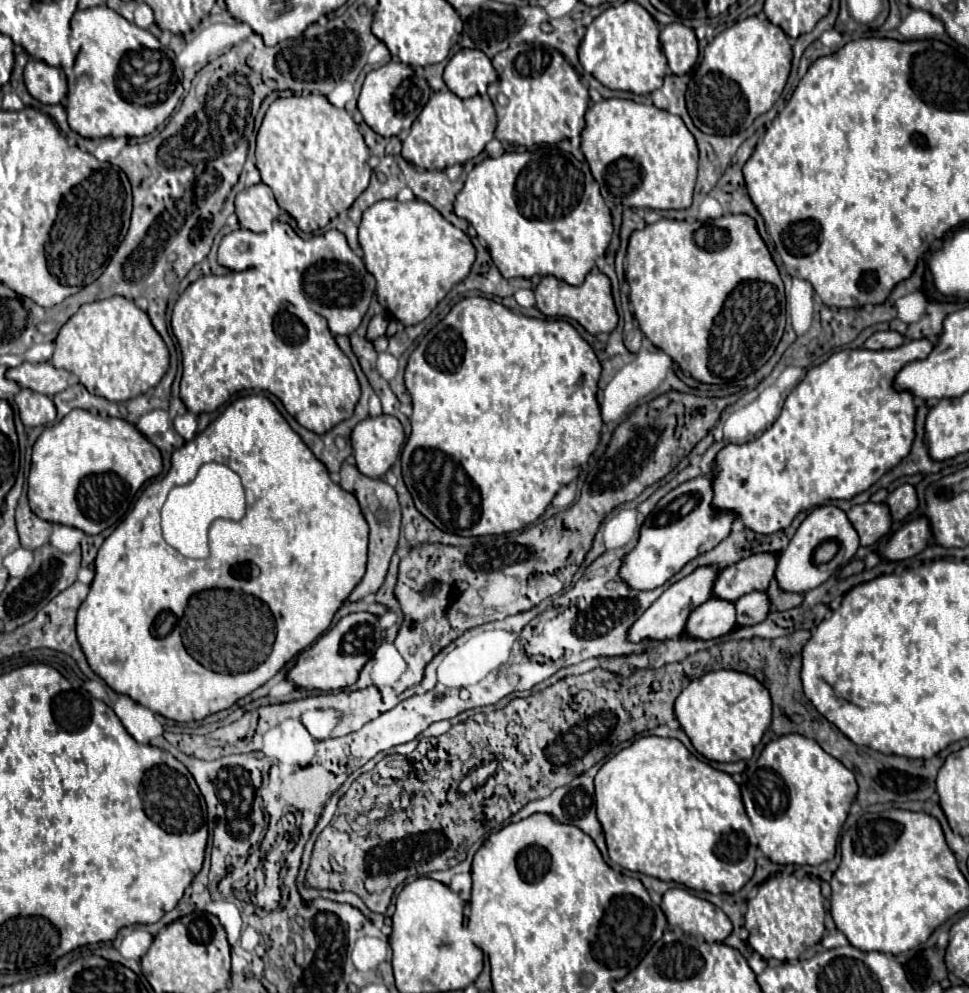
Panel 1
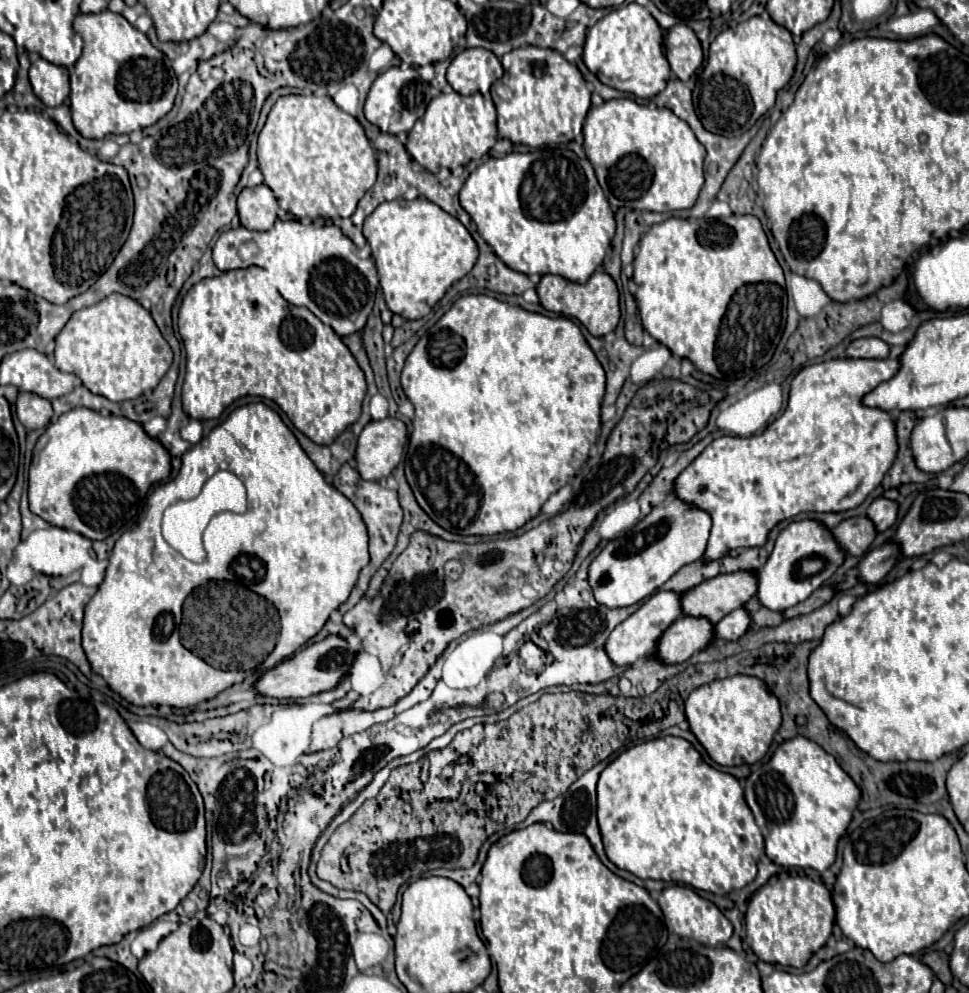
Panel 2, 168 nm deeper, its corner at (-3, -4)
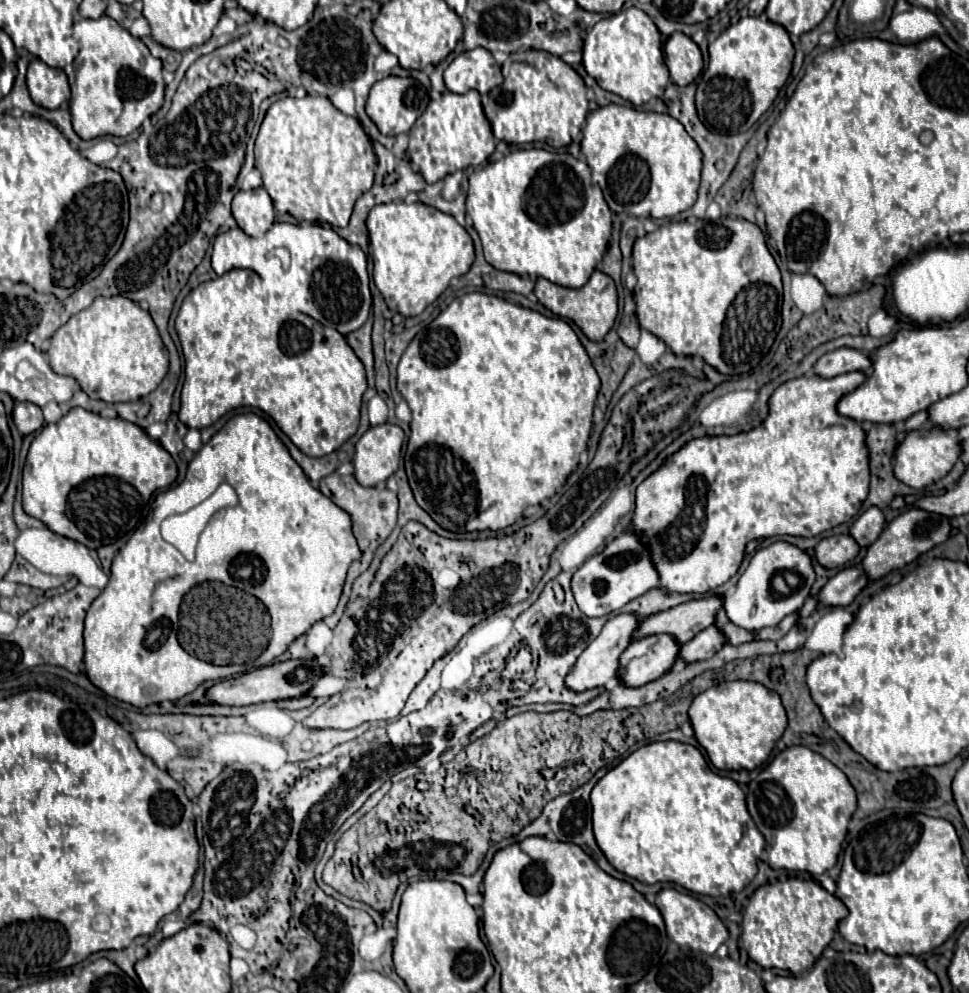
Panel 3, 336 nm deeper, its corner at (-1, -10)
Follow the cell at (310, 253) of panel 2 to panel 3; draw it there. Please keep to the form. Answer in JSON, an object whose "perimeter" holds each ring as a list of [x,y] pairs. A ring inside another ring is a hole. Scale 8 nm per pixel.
{"perimeter":[[[274,223],[272,229],[258,239],[246,237],[238,227],[230,229],[228,233],[220,233],[214,239],[212,269],[216,271],[217,277],[222,277],[230,269],[256,271],[262,289],[270,295],[278,295],[280,305],[286,311],[298,309],[322,325],[340,331],[342,335],[360,329],[370,313],[372,297],[368,289],[366,255],[358,245],[350,245],[330,227]]]}

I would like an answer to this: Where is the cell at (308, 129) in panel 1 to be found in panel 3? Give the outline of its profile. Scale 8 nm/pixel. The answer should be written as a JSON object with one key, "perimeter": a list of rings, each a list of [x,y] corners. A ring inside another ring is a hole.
{"perimeter":[[[284,97],[270,105],[256,137],[256,169],[262,173],[264,187],[274,201],[276,211],[290,213],[298,221],[330,223],[332,227],[346,227],[356,199],[366,193],[374,183],[376,155],[372,141],[366,137],[360,121],[338,111],[328,97],[304,99]]]}

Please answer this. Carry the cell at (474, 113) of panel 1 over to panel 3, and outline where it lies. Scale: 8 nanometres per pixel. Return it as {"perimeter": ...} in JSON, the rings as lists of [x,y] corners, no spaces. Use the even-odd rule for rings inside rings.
{"perimeter":[[[446,91],[438,101],[430,101],[430,105],[412,125],[410,145],[406,153],[410,161],[418,167],[422,177],[428,183],[436,183],[444,179],[448,173],[484,163],[492,155],[494,147],[496,139],[492,135],[490,121],[484,115],[478,91],[468,91],[464,95]]]}

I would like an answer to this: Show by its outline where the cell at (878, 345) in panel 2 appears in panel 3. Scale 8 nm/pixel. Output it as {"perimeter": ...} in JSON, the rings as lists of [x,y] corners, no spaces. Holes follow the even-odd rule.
{"perimeter":[[[848,347],[822,355],[814,365],[814,373],[818,377],[826,377],[826,379],[842,375],[842,373],[852,373],[852,371],[860,371],[860,373],[868,375],[872,371],[872,361],[868,355],[864,355],[856,349],[848,349]]]}

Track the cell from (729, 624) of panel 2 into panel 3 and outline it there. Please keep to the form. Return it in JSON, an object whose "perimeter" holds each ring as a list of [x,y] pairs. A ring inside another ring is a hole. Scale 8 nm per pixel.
{"perimeter":[[[712,625],[700,631],[692,641],[682,645],[678,651],[678,659],[682,659],[684,663],[696,663],[696,661],[710,659],[714,653],[718,653],[718,649],[722,649],[724,643],[726,643],[724,635]]]}

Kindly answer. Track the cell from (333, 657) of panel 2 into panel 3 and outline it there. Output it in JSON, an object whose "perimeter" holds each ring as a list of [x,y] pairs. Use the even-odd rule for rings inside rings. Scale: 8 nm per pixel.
{"perimeter":[[[296,659],[296,661],[272,663],[272,665],[264,665],[264,667],[252,669],[250,673],[230,677],[230,679],[224,679],[224,681],[212,685],[204,693],[204,699],[206,699],[206,703],[216,703],[216,705],[252,705],[252,703],[264,703],[264,701],[302,697],[314,685],[314,681],[320,677],[320,671],[322,671],[322,667],[316,661],[300,663]]]}

